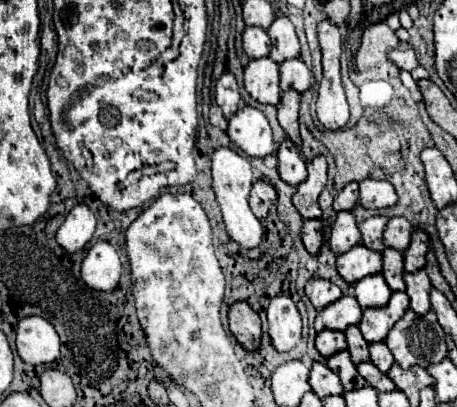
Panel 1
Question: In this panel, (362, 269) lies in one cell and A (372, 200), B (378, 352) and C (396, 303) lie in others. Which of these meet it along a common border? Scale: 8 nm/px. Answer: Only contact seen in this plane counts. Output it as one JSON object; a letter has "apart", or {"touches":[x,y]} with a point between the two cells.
{"A":"apart","B":"apart","C":"apart"}

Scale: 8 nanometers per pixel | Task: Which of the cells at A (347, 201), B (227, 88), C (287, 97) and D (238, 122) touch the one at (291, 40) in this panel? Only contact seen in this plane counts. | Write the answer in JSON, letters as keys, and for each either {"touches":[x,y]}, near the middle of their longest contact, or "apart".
{"A":"apart","B":"apart","C":"apart","D":"apart"}

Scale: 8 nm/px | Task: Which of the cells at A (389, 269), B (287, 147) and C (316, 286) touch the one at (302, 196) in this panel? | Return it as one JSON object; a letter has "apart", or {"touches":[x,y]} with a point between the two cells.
{"A":"apart","B":{"touches":[306,175]},"C":"apart"}

